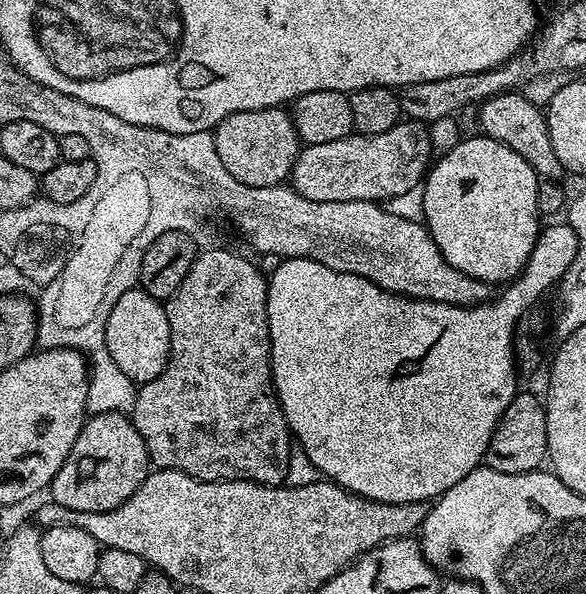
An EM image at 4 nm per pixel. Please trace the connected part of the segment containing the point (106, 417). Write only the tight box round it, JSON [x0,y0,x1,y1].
[48,412,152,512]

